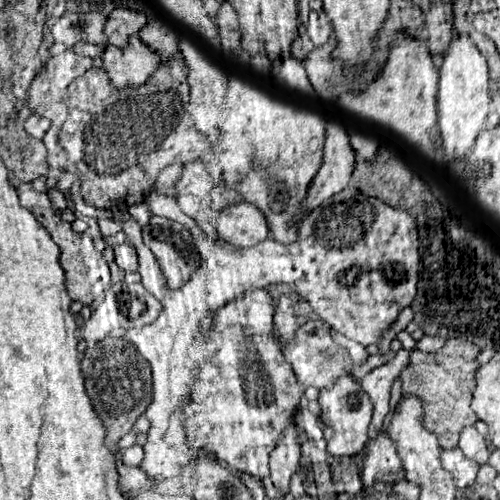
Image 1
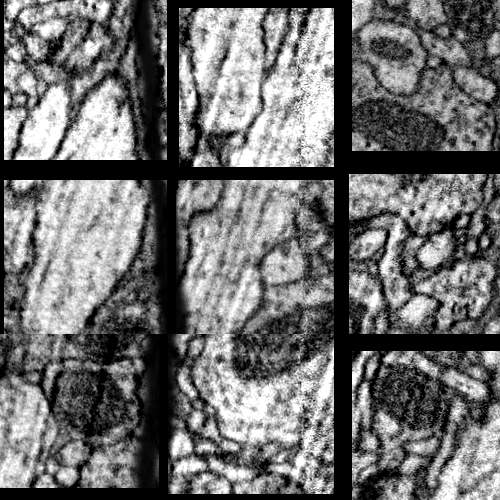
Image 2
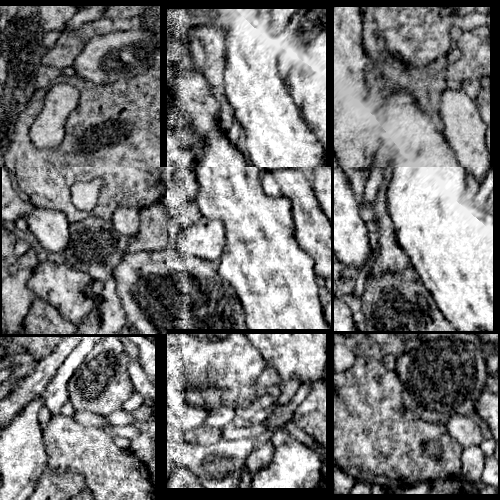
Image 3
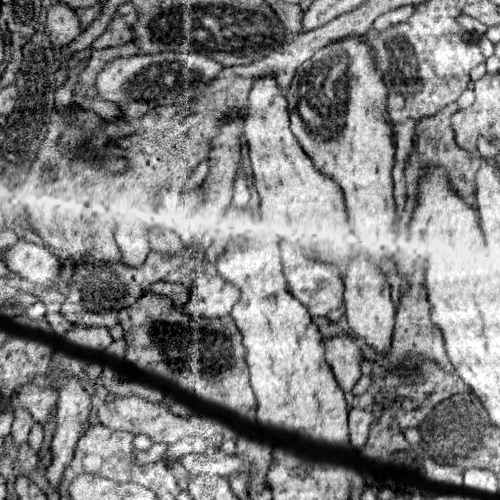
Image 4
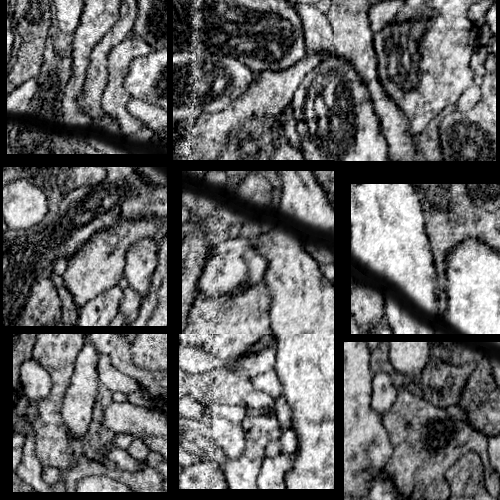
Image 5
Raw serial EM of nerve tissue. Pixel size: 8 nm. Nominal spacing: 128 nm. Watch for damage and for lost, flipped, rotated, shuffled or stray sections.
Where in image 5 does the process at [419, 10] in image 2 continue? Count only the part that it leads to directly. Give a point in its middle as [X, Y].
[70, 5]

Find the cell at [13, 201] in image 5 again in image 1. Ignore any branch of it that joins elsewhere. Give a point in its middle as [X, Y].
[127, 258]

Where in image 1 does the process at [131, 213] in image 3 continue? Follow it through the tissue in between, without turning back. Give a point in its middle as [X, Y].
[173, 245]

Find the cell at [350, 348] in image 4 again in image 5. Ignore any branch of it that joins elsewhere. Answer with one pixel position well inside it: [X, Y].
[367, 305]

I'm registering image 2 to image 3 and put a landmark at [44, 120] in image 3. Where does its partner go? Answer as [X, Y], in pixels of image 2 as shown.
[451, 102]

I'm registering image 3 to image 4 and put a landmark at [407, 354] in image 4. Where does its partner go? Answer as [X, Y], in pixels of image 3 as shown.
[390, 304]

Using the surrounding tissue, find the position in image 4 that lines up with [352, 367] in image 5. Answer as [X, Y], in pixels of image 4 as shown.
[330, 412]

